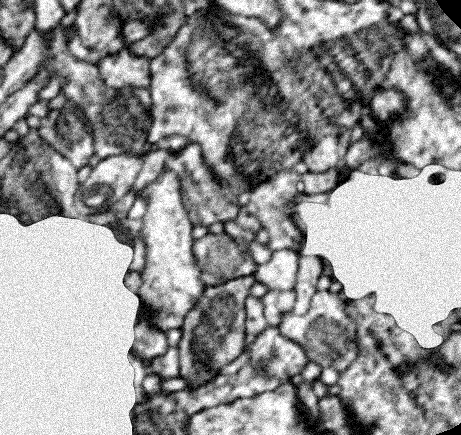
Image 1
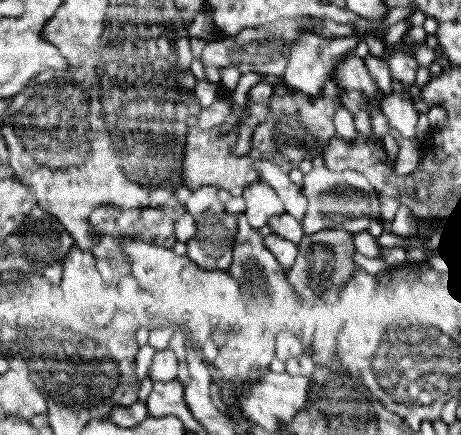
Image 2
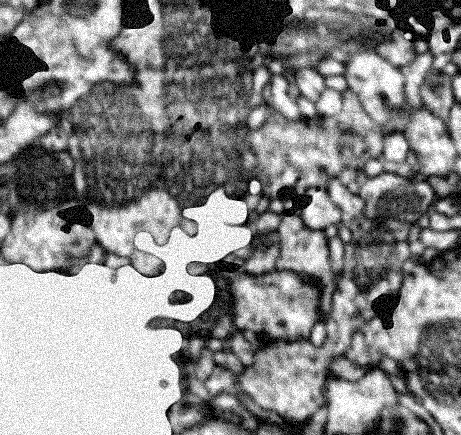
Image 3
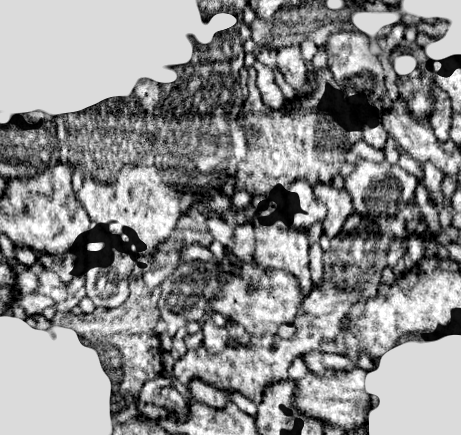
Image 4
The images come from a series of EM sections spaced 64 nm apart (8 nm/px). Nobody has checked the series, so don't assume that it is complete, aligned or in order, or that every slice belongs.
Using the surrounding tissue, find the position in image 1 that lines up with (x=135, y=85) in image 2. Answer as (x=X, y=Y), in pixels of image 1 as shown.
(x=303, y=104)

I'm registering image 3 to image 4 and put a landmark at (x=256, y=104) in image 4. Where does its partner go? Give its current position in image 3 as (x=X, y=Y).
(x=274, y=116)

